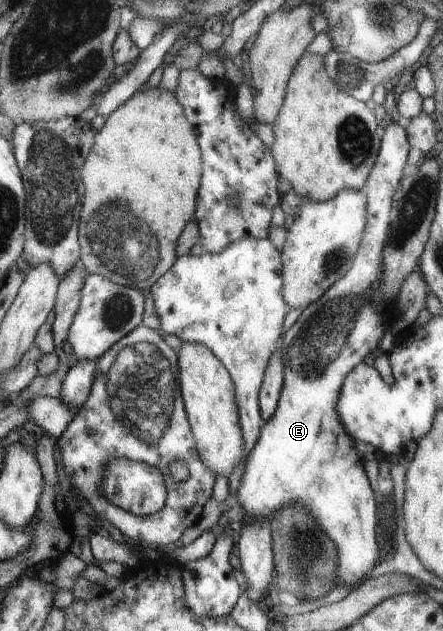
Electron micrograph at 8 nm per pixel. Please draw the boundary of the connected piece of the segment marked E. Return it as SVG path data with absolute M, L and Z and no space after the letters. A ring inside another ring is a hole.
M390 121L383 131L377 161L374 167L371 167L370 175L367 175L364 184L367 205L366 227L363 230L354 262L351 263L350 270L343 274L343 277L339 278L333 286L330 286L321 298L302 309L296 321L279 339L281 342L279 355L281 355L284 373L281 393L279 393L273 415L267 423L262 423L258 442L253 445L253 449L245 458L243 475L235 491L235 502L239 503L241 513L243 513L241 525L245 525L249 519L270 519L275 511L279 511L285 505L301 505L313 517L313 521L323 529L323 533L329 537L330 541L335 543L337 559L335 559L333 583L337 587L359 585L363 577L379 564L379 547L377 547L377 535L375 535L375 525L377 525L375 495L371 491L369 479L365 477L361 469L361 463L359 463L361 455L351 449L353 441L349 441L347 431L343 431L343 425L339 423L335 403L338 402L339 391L342 390L346 375L357 366L367 351L371 351L377 345L379 337L385 334L379 311L387 311L387 315L393 315L387 305L371 303L371 287L375 287L379 283L379 275L383 275L382 257L387 231L390 230L392 220L393 200L408 158L408 148L404 125Z

